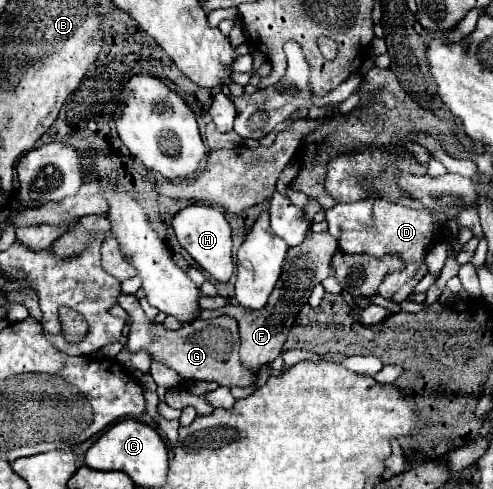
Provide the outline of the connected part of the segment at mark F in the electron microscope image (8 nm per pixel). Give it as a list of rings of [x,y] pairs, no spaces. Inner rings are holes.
[[[311,233],[305,237],[303,243],[297,247],[287,249],[287,257],[283,261],[283,273],[269,295],[269,301],[265,309],[243,309],[243,307],[227,305],[219,310],[201,310],[199,319],[212,319],[220,315],[233,315],[239,321],[239,333],[241,333],[241,361],[247,367],[257,367],[275,361],[275,357],[281,353],[283,343],[289,335],[289,329],[295,323],[295,317],[299,315],[301,307],[307,303],[311,297],[311,291],[317,283],[321,283],[325,277],[331,275],[331,257],[339,249],[337,239],[331,233]]]

